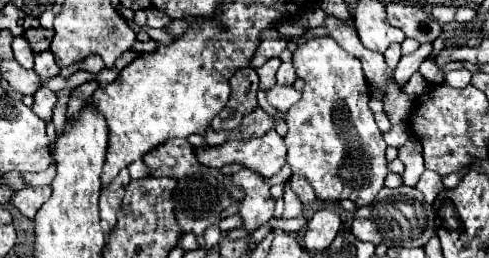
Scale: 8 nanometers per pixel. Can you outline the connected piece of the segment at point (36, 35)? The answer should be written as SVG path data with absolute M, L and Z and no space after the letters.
M37 27L37 29L29 29L29 31L25 31L23 37L29 41L29 45L31 45L31 49L33 49L35 53L41 53L41 51L47 51L47 49L49 49L53 35L55 35L53 29Z

